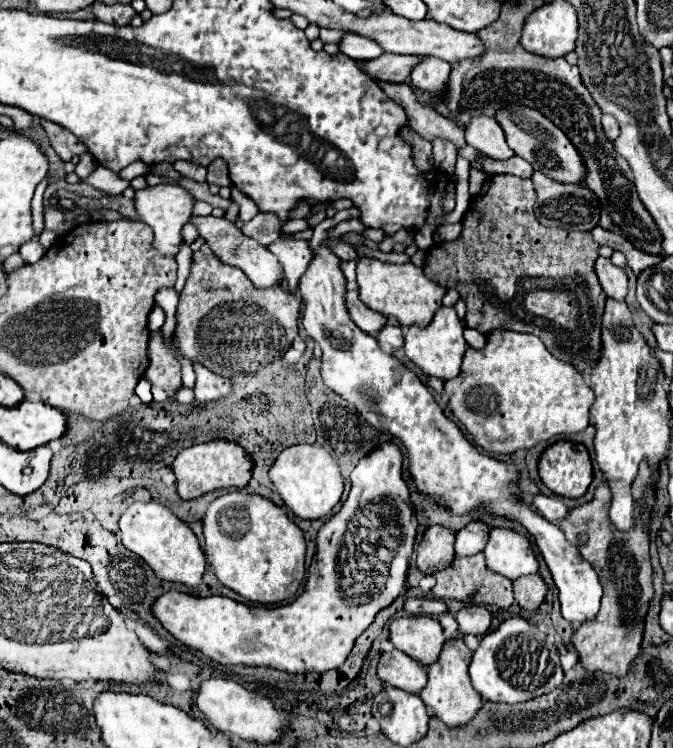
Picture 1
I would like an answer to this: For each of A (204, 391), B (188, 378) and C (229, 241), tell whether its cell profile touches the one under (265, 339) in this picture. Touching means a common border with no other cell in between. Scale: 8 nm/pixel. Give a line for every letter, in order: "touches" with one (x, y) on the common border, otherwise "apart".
A: touches (210, 370)
B: touches (181, 364)
C: touches (240, 270)

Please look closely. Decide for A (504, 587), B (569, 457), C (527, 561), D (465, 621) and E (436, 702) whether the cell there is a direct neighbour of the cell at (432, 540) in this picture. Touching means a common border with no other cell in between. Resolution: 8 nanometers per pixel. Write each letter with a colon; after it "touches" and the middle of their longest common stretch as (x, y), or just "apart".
A: touches (444, 567)
B: apart
C: apart
D: apart
E: apart

